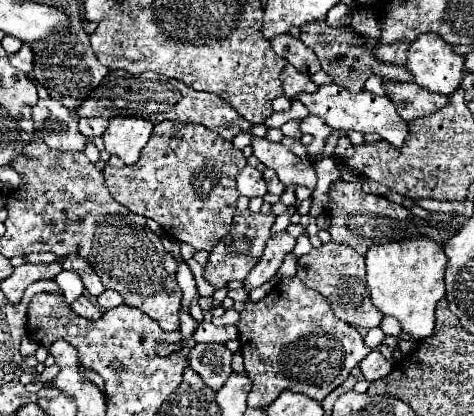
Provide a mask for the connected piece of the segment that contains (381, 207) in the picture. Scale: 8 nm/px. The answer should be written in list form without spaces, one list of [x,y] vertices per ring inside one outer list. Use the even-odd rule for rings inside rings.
[[[337,179],[335,183],[331,183],[329,187],[329,205],[327,205],[327,215],[329,215],[329,233],[333,237],[335,243],[343,243],[353,247],[359,255],[365,255],[367,249],[373,243],[389,243],[389,241],[403,241],[403,239],[413,239],[413,237],[429,237],[433,239],[437,245],[443,245],[447,239],[451,239],[455,235],[455,227],[445,227],[445,229],[435,229],[429,225],[417,225],[413,223],[413,215],[411,209],[397,205],[393,201],[389,201],[387,197],[379,197],[379,195],[367,195],[363,193],[362,182],[346,183]]]

